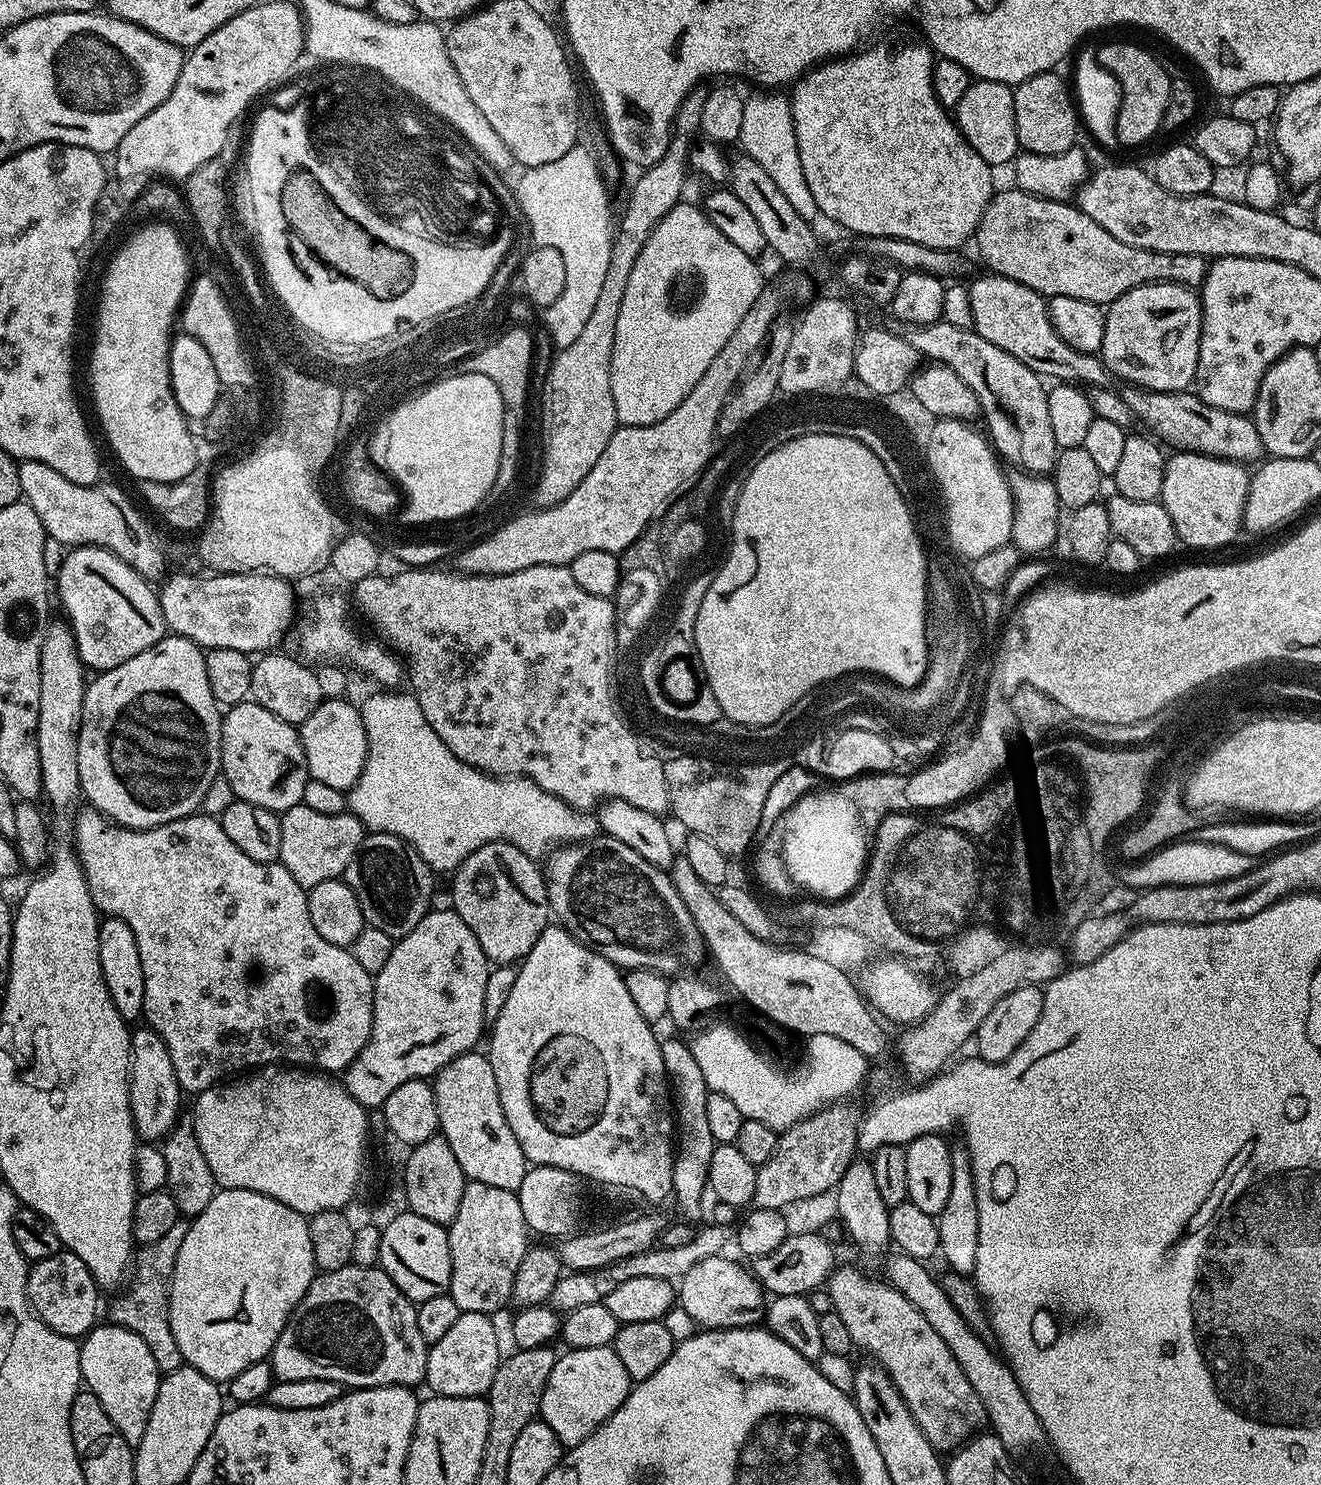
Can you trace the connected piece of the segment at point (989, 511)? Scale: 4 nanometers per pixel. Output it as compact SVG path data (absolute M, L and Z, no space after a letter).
M959 420L957 424L938 424L932 433L932 466L944 485L951 505L952 536L956 545L970 556L990 554L1012 538L1014 506L1009 477L1000 469L1001 461L989 437L971 423Z

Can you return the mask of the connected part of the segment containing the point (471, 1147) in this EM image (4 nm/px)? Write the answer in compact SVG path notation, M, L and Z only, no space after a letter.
M480 1050L463 1052L442 1066L431 1085L438 1102L440 1132L450 1142L450 1150L454 1150L454 1158L458 1158L465 1177L471 1182L486 1182L486 1186L517 1193L530 1165L522 1146L518 1146L518 1138L514 1138L514 1130L510 1130L510 1122L506 1122L498 1082L487 1055Z

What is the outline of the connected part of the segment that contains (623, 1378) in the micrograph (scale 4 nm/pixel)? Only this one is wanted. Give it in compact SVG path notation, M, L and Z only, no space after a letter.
M611 1346L594 1350L574 1348L565 1353L557 1359L554 1370L550 1370L546 1390L542 1390L538 1416L558 1434L558 1442L569 1449L594 1434L598 1426L616 1413L632 1391L634 1382Z

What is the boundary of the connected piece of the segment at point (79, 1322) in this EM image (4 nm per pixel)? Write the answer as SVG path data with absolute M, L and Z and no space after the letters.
M61 1250L54 1253L52 1257L35 1261L29 1267L28 1303L31 1304L32 1311L35 1312L38 1319L58 1334L73 1338L87 1336L98 1323L96 1311L100 1308L100 1296L102 1297L101 1289L97 1288L95 1278L90 1274L90 1270L86 1270L86 1262L82 1262L82 1258L78 1258L78 1254Z

